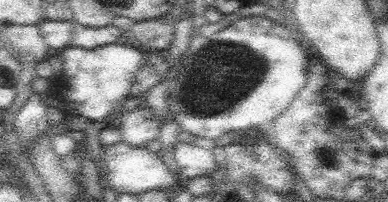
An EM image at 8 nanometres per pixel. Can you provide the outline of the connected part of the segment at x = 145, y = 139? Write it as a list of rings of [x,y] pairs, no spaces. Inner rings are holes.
[[[136,107],[134,111],[130,111],[120,127],[122,131],[122,141],[129,143],[130,147],[146,147],[158,140],[161,131],[161,121],[156,119],[155,111],[150,107]]]

